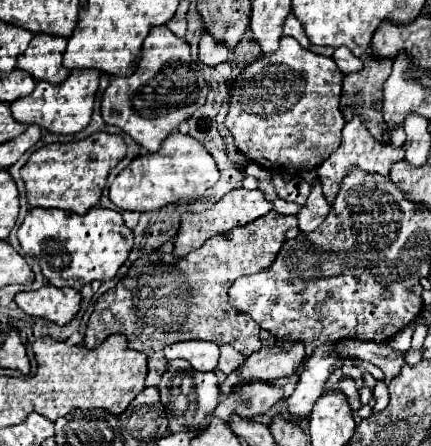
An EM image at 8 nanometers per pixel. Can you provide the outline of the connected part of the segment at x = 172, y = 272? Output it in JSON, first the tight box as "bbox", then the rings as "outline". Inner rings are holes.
{"bbox":[85,210,297,386],"outline":[[[271,210],[255,222],[231,228],[229,234],[209,238],[199,250],[189,252],[185,258],[173,254],[161,256],[161,250],[141,256],[129,266],[119,284],[95,302],[85,332],[87,348],[95,348],[103,338],[107,338],[107,334],[125,334],[127,346],[143,352],[149,360],[147,386],[159,384],[167,362],[163,348],[173,342],[211,340],[217,344],[231,344],[243,356],[251,356],[261,346],[261,328],[251,322],[247,314],[237,312],[229,304],[227,290],[239,276],[267,268],[275,260],[279,246],[285,242],[286,231],[297,227],[296,215],[280,218],[275,210]]]}

